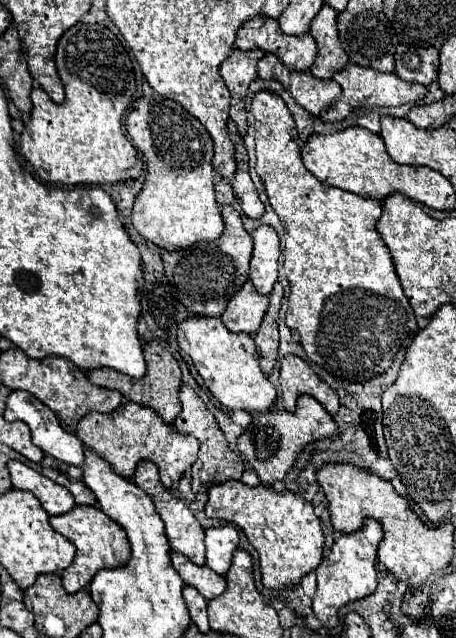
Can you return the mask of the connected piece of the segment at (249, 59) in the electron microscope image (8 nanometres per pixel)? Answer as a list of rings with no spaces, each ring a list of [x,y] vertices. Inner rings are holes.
[[[233,49],[229,59],[221,65],[219,73],[221,73],[225,85],[229,87],[229,91],[233,93],[233,103],[243,101],[243,93],[247,91],[247,85],[253,83],[257,77],[257,61],[263,55],[265,53],[261,53],[259,49],[249,51],[249,53],[241,53],[239,49]],[[235,93],[239,93],[239,95],[235,97]]]

